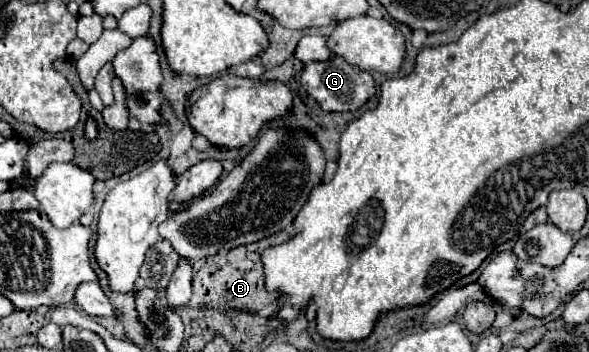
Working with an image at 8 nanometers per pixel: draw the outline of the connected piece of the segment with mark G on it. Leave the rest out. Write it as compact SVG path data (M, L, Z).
M339 55L331 57L329 61L307 63L303 69L301 85L309 91L311 97L315 97L315 101L321 105L323 111L357 111L375 93L375 81L373 81L371 73L349 65Z

